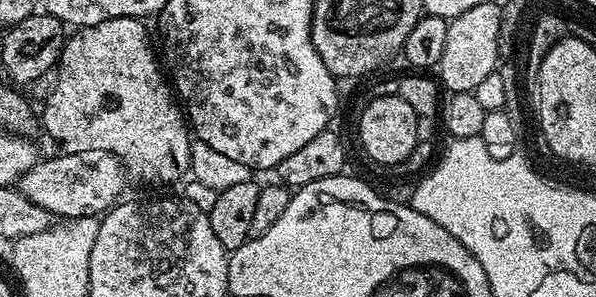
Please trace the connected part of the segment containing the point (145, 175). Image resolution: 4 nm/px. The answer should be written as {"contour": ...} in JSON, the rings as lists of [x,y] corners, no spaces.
{"contour":[[[112,18],[103,20],[94,26],[82,26],[76,32],[64,39],[64,46],[61,49],[59,65],[56,67],[57,83],[53,86],[53,91],[49,94],[49,99],[45,102],[45,118],[43,114],[43,130],[46,130],[55,141],[61,145],[60,149],[67,154],[75,152],[107,152],[113,154],[121,161],[122,167],[130,179],[138,178],[141,182],[173,182],[181,173],[189,170],[191,160],[191,130],[187,125],[187,119],[159,65],[158,55],[155,53],[155,46],[149,43],[149,34],[145,31],[146,23],[140,18]]]}

